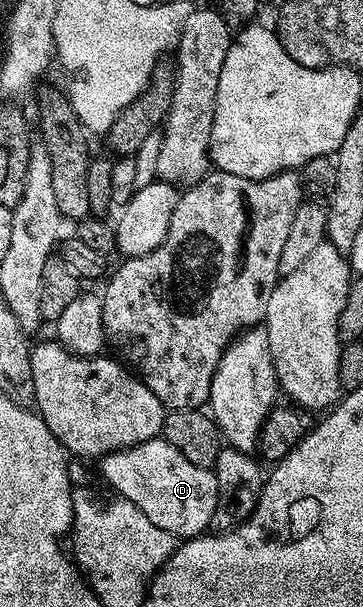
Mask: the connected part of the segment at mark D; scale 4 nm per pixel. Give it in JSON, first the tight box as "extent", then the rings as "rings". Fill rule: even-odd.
{"extent":[99,436,218,540],"rings":[[[162,436],[139,442],[137,446],[127,446],[125,450],[113,450],[103,455],[99,462],[105,480],[116,489],[115,493],[130,500],[143,514],[150,516],[158,528],[175,534],[177,539],[187,540],[205,533],[211,527],[214,508],[218,504],[215,473],[198,464],[190,464],[190,460],[186,460],[186,456],[182,456],[182,452],[178,452],[178,448],[174,448]]]}

